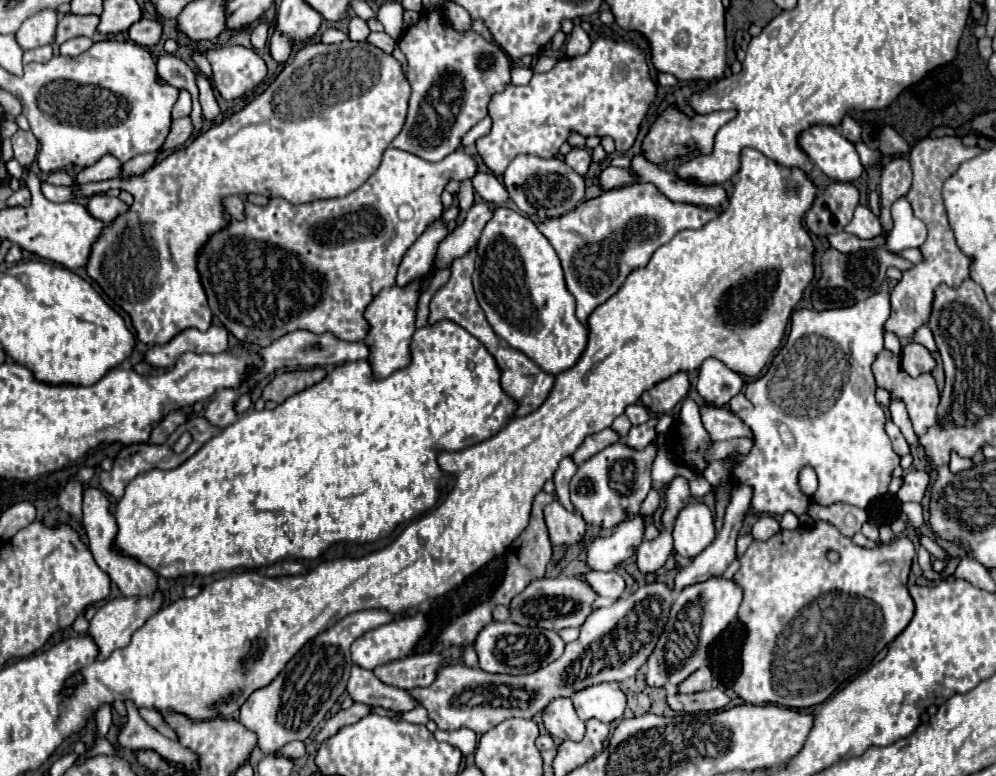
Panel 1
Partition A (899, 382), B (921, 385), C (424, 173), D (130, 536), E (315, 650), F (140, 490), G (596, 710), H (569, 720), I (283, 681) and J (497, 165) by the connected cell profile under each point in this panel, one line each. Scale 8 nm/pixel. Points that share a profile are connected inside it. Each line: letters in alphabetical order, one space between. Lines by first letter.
A B
C
D F
E I
G
H
J

